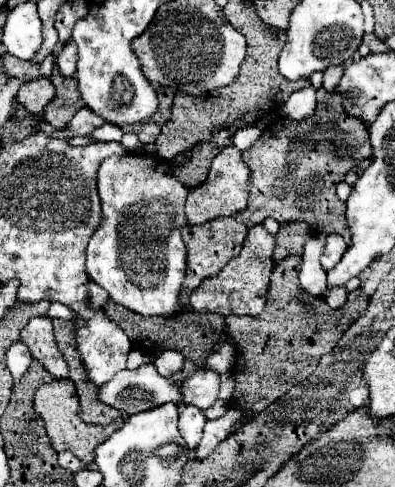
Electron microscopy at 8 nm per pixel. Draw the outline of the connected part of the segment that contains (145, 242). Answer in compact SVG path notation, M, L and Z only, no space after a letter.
M124 155L102 161L98 175L98 195L102 203L102 223L88 243L86 271L94 283L104 287L112 301L144 317L170 317L178 307L178 293L186 277L186 249L180 229L188 223L184 203L188 187L172 175L172 163L154 155Z

